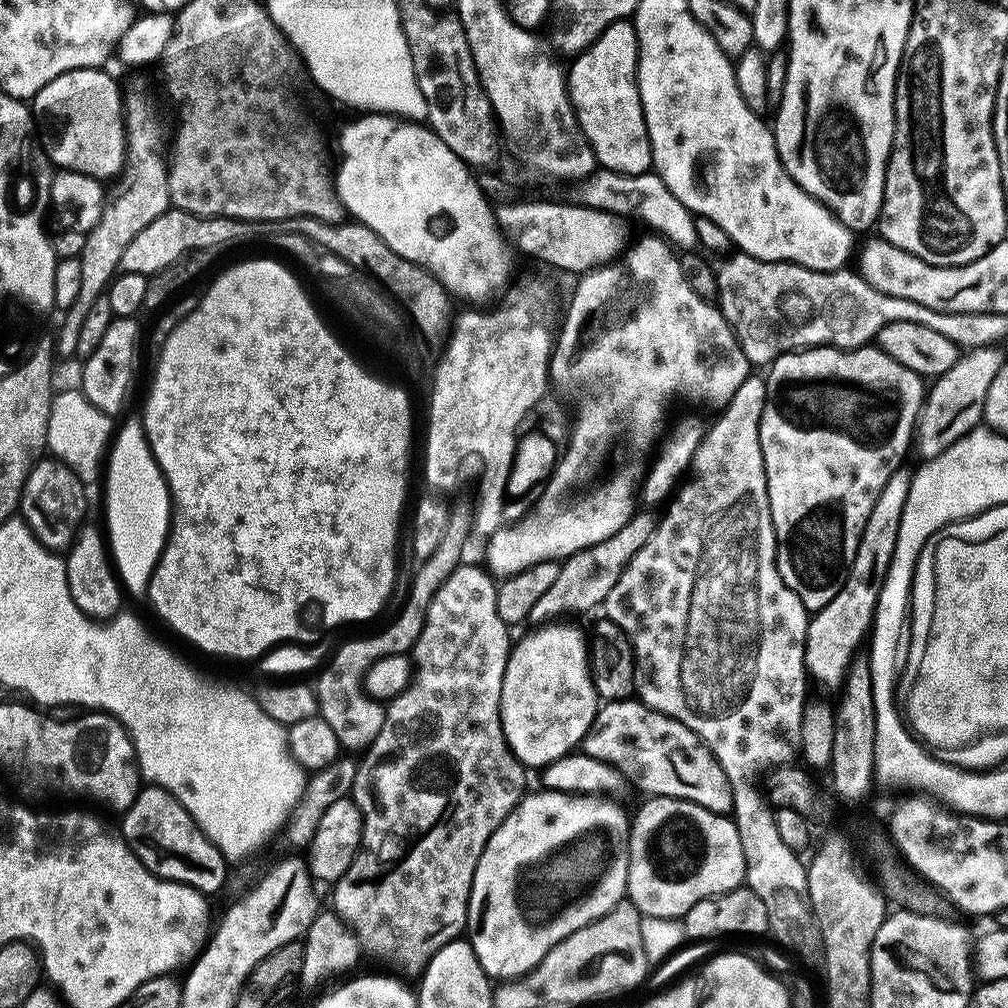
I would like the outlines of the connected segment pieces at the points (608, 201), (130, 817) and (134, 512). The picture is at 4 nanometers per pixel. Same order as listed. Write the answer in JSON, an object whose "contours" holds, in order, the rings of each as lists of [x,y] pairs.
{"contours":[[[[597,170],[581,179],[578,186],[580,186],[578,203],[581,208],[596,208],[600,212],[625,214],[624,212],[638,211],[644,204],[645,222],[660,231],[661,233],[657,233],[661,237],[680,250],[692,250],[697,247],[693,213],[689,212],[688,207],[682,202],[678,202],[678,198],[674,198],[666,182],[662,182],[662,178],[657,176],[655,171],[649,170],[640,176],[626,176],[623,172]]],[[[141,787],[127,812],[123,813],[122,835],[133,854],[161,880],[189,884],[197,892],[211,894],[224,884],[229,861],[194,822],[194,818],[165,788]]],[[[139,419],[128,420],[124,425],[119,425],[114,439],[110,444],[110,455],[106,460],[106,476],[108,472],[108,532],[106,540],[110,545],[110,556],[114,561],[118,579],[132,596],[148,595],[148,583],[152,580],[152,572],[160,560],[160,553],[164,551],[164,541],[168,539],[170,531],[170,497],[168,483],[164,474],[152,456],[152,449],[148,447],[148,438],[144,434],[143,423]]]]}

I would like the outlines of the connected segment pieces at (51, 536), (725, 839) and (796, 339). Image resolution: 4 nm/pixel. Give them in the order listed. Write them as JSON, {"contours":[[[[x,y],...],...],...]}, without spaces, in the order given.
{"contours":[[[[40,458],[31,465],[24,478],[24,493],[20,496],[19,515],[28,523],[28,529],[40,539],[49,552],[57,554],[71,549],[81,531],[80,519],[88,500],[84,497],[86,485],[71,469],[55,458]]],[[[654,796],[631,817],[628,829],[628,891],[627,899],[646,916],[684,917],[692,906],[707,896],[720,896],[745,883],[744,851],[735,819],[711,812],[677,796]]],[[[729,255],[716,274],[718,307],[752,366],[768,366],[787,352],[817,346],[862,348],[882,326],[898,320],[930,326],[930,330],[938,330],[942,338],[950,338],[960,350],[993,345],[1006,328],[1005,319],[998,314],[935,312],[916,302],[887,296],[867,284],[855,271],[819,272],[801,264],[785,264],[782,260],[735,255]]]]}

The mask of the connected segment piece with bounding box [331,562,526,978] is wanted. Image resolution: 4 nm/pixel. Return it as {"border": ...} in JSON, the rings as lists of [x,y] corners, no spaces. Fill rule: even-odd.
{"border":[[[467,562],[461,563],[446,578],[446,582],[432,596],[428,607],[428,616],[424,619],[422,634],[410,653],[410,664],[414,671],[410,676],[410,683],[402,694],[398,694],[387,705],[384,713],[384,725],[378,738],[363,755],[364,761],[359,761],[356,769],[356,781],[352,783],[351,799],[356,801],[360,814],[364,817],[364,834],[362,847],[357,852],[350,870],[342,874],[340,880],[335,881],[332,892],[332,904],[337,916],[348,927],[348,931],[356,938],[361,953],[381,964],[381,969],[395,974],[397,977],[419,977],[427,968],[430,958],[442,950],[452,940],[457,939],[465,931],[468,922],[468,903],[470,890],[474,882],[474,870],[478,866],[478,858],[482,858],[482,850],[486,850],[486,842],[502,826],[506,817],[516,809],[517,804],[524,799],[525,765],[513,754],[511,746],[504,737],[504,727],[500,721],[500,699],[502,698],[502,678],[506,674],[508,653],[511,652],[513,641],[508,640],[509,625],[502,622],[496,613],[496,584],[487,571],[475,568]]]}

